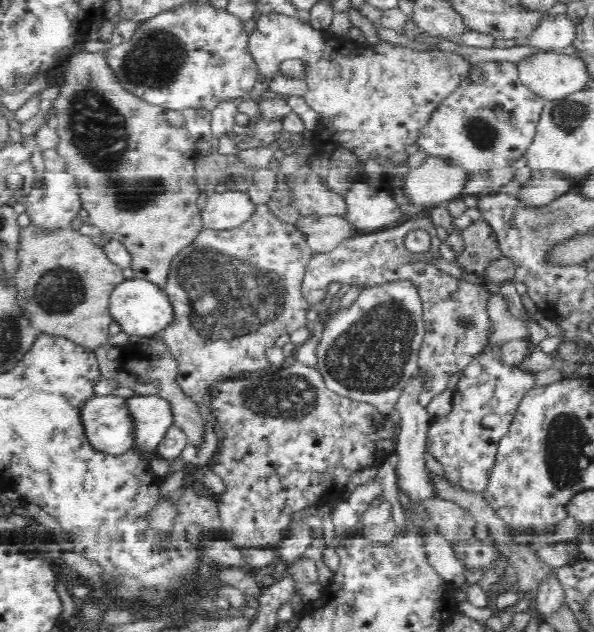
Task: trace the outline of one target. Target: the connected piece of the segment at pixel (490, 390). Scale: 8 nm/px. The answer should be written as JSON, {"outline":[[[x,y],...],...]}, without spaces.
{"outline":[[[499,347],[475,356],[453,394],[452,411],[435,419],[427,431],[427,451],[442,465],[445,478],[469,492],[487,490],[495,469],[499,441],[508,433],[524,396],[536,388],[533,373],[508,368],[498,360]]]}

